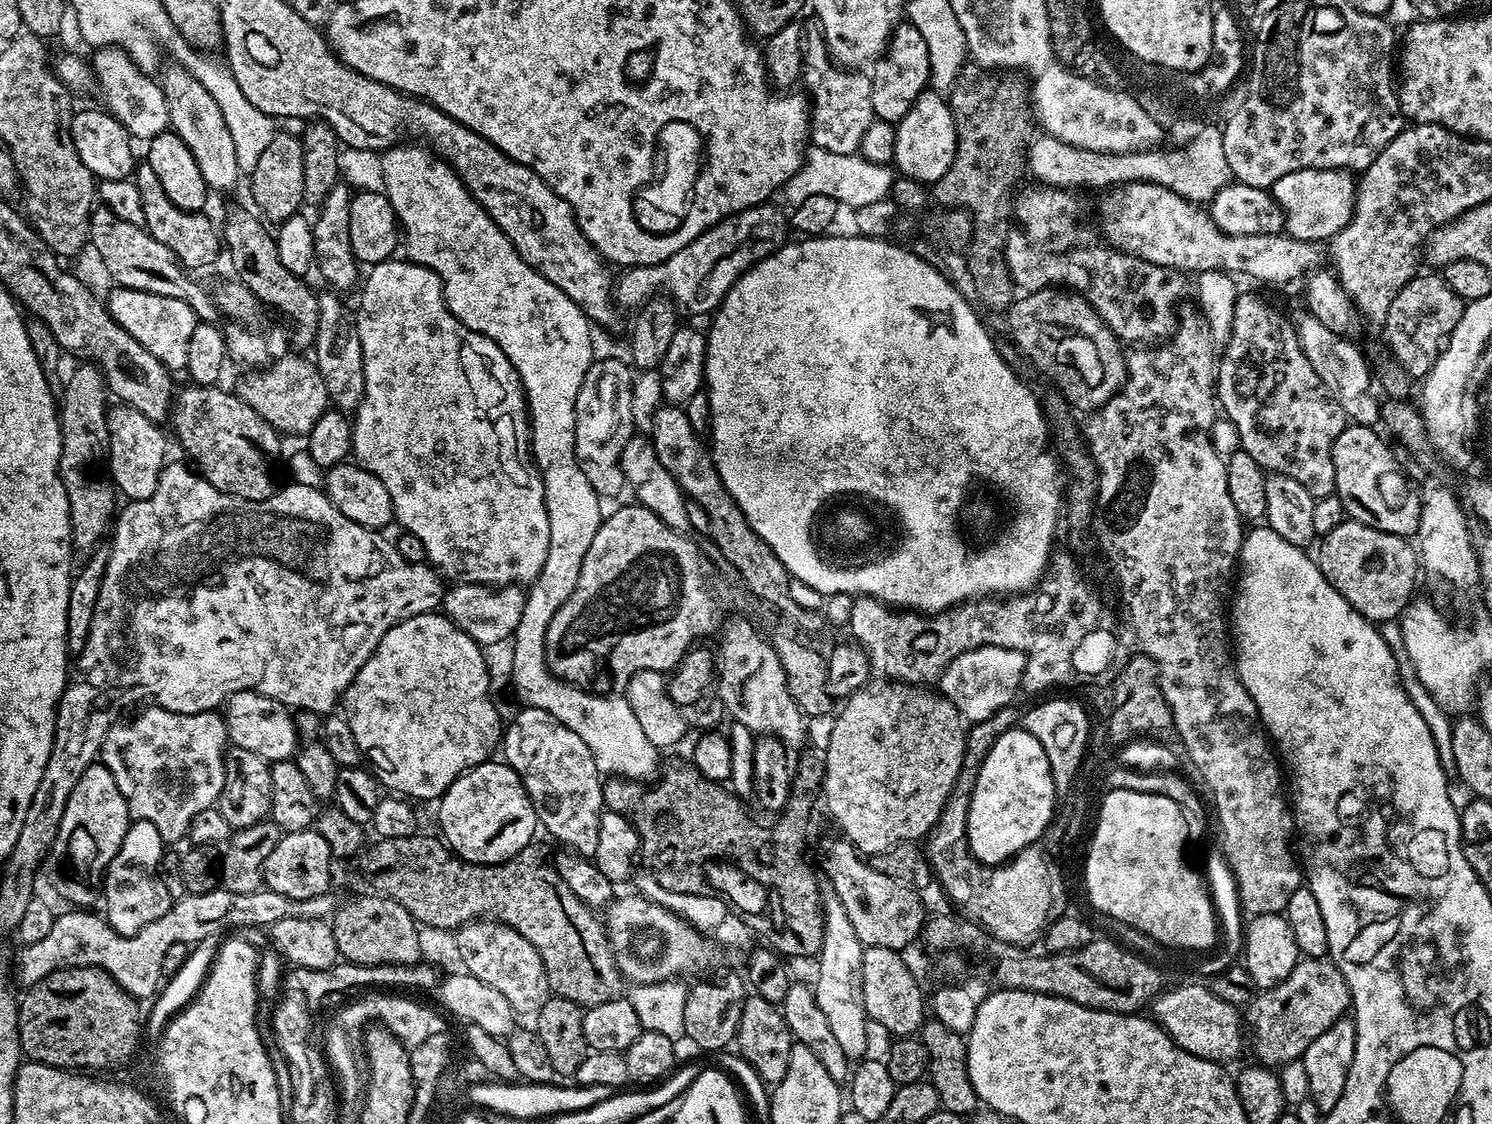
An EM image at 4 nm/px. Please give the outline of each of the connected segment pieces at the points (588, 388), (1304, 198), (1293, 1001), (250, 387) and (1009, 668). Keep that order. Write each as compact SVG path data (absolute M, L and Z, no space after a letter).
M593 359L586 370L586 378L582 378L582 386L578 390L578 398L574 406L576 429L574 430L574 446L578 466L582 474L586 474L586 482L594 486L601 498L616 496L625 491L626 481L620 465L622 450L626 442L634 434L632 428L632 375L633 369L623 359Z
M1342 168L1294 170L1271 186L1271 194L1284 215L1284 232L1299 240L1328 242L1350 222L1356 205L1357 177Z
M1301 958L1294 970L1273 988L1265 988L1246 1008L1250 1052L1264 1066L1283 1066L1301 1059L1320 1034L1349 1015L1352 995L1342 970L1328 958Z
M296 355L300 356L280 356L277 360L275 357L271 363L259 370L245 371L244 381L238 387L238 395L242 402L246 402L246 406L250 406L250 410L258 413L277 433L289 432L292 436L304 438L310 430L314 430L314 422L318 422L318 418L322 418L322 414L329 411L330 401L326 394L326 382L322 382L322 374L318 374L315 363L309 357L308 360L304 357L307 355Z
M978 647L954 658L940 675L938 688L941 695L959 710L969 723L984 721L998 709L1013 703L1014 697L1028 666L1027 656L1006 647Z

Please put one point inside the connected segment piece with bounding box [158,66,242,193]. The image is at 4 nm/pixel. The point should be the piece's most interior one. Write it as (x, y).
(192, 113)

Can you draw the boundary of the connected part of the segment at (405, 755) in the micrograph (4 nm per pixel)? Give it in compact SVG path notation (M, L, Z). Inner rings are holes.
M427 612L426 614L418 614L414 618L406 618L402 622L398 622L398 626L386 630L386 634L382 638L382 642L378 642L374 654L370 654L370 658L362 666L362 670L358 670L358 674L350 682L350 686L343 694L342 715L348 721L350 730L354 734L354 742L358 742L361 753L366 757L366 760L369 760L367 763L374 769L376 779L380 781L381 785L389 793L399 794L401 797L407 798L412 802L417 802L416 800L439 801L446 789L461 774L479 764L489 763L491 756L488 755L495 748L497 751L501 747L502 720L500 724L500 712L496 709L495 702L488 697L488 687L491 686L492 680L488 677L488 664L484 661L484 652L485 649L481 645L475 644L447 616L437 614L436 612Z

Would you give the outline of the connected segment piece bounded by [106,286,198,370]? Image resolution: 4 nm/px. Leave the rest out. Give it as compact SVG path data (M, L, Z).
M119 286L111 290L113 292L106 296L106 305L114 322L128 331L146 350L150 350L169 370L186 369L190 334L194 334L198 323L194 310L178 298L162 298L162 294Z

